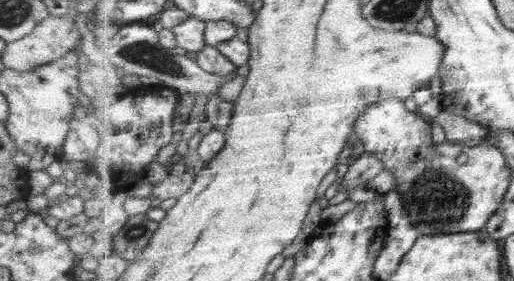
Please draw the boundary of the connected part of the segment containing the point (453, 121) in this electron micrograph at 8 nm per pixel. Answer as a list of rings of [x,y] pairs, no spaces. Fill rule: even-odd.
[[[443,111],[437,118],[430,120],[443,127],[447,141],[465,143],[469,146],[477,146],[488,141],[493,133],[489,126],[452,112]]]

